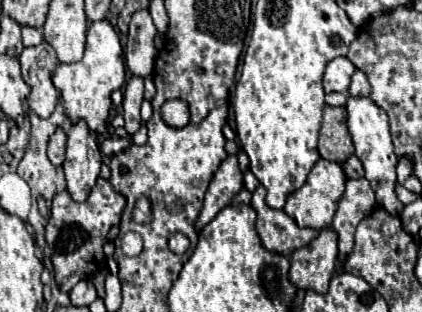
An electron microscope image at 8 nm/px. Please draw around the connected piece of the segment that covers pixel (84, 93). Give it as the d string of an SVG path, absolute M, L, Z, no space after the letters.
M96 21L88 29L88 39L86 39L86 53L82 61L78 63L60 63L52 75L54 87L60 91L62 107L66 111L66 117L72 123L86 121L88 129L92 133L106 133L106 123L108 123L108 113L112 107L112 91L120 89L126 79L126 69L124 69L124 57L122 57L122 47L118 33L108 21Z

